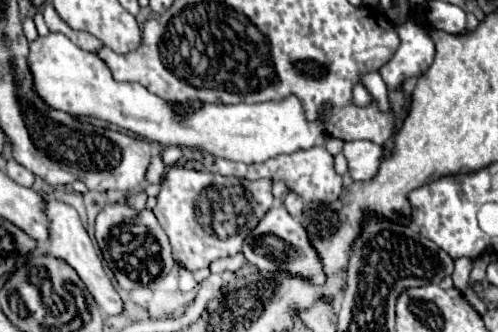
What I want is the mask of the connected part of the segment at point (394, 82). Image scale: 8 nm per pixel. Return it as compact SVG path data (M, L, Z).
M408 19L396 25L396 33L400 37L400 47L378 71L390 91L400 89L406 79L422 75L434 61L434 41L426 27Z

